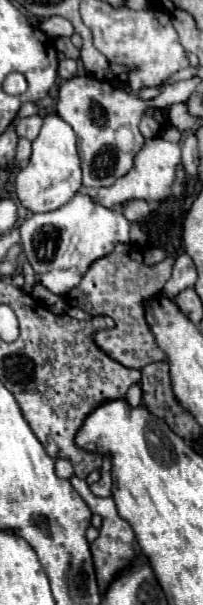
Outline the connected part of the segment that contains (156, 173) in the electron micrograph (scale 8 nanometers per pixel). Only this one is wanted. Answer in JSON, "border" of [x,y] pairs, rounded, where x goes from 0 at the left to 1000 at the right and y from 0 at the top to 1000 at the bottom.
{"border":[[[788,226],[719,230],[700,246],[660,260],[660,276],[611,293],[591,293],[552,309],[463,312],[463,316],[443,316],[443,322],[463,326],[463,332],[483,332],[483,339],[522,339],[532,345],[581,336],[640,332],[640,329],[808,332],[837,322],[837,309],[857,302],[857,286],[867,286],[877,269],[887,269],[887,240],[877,236],[837,236]]]}

